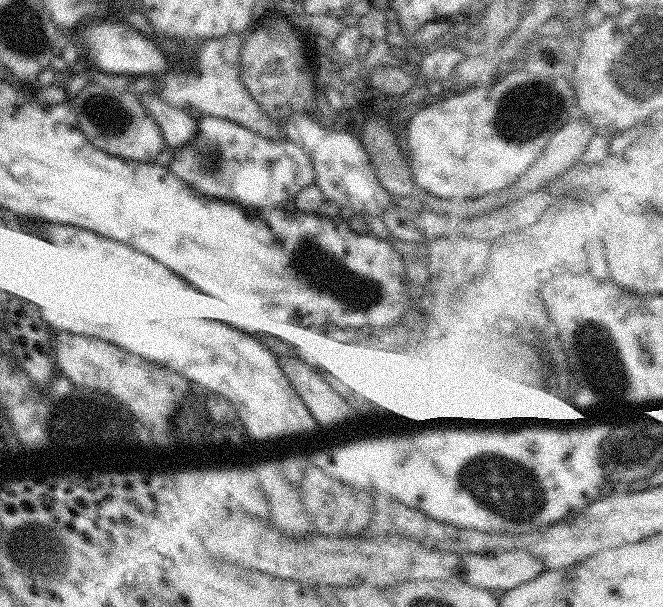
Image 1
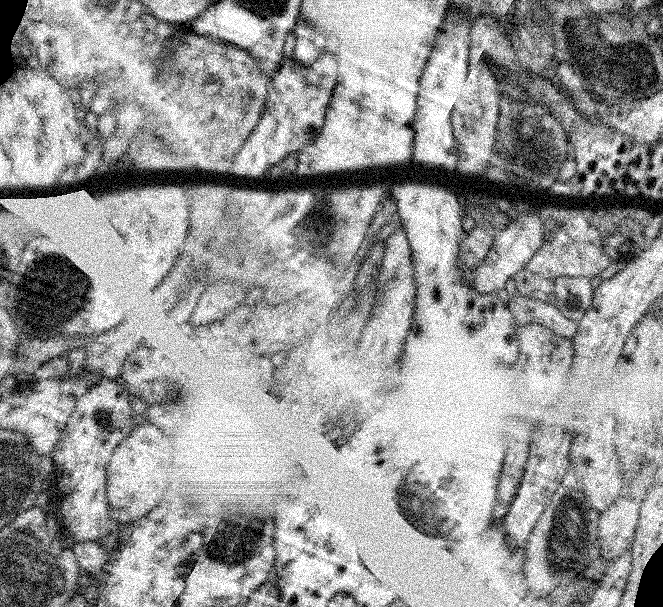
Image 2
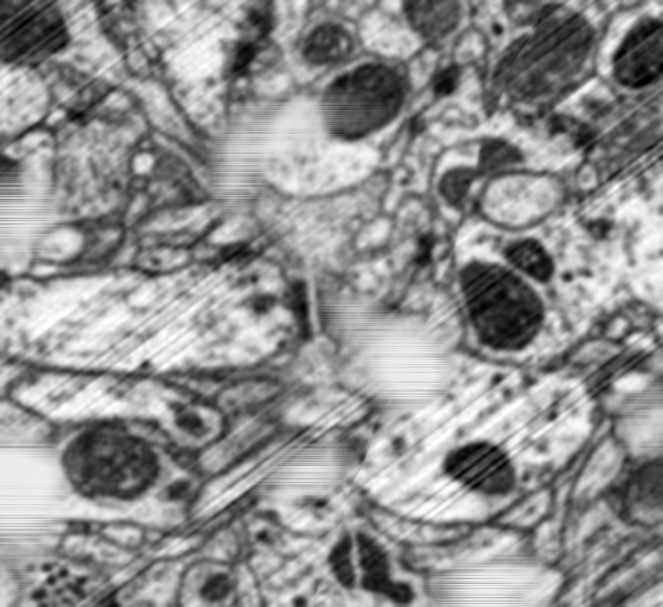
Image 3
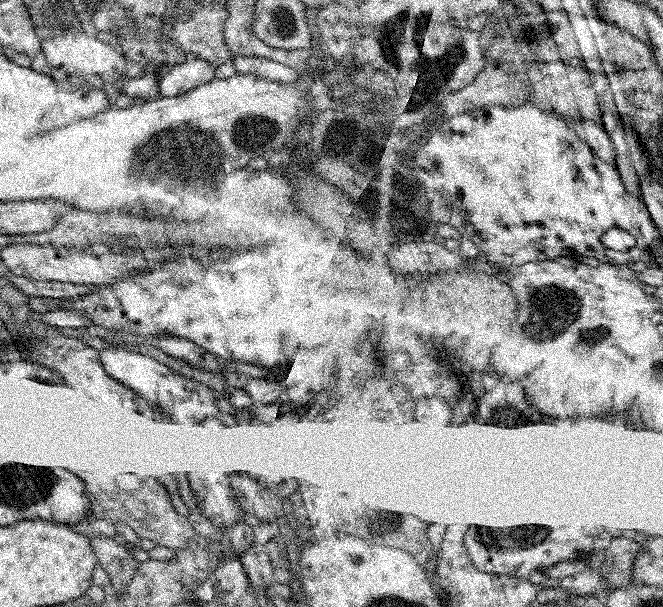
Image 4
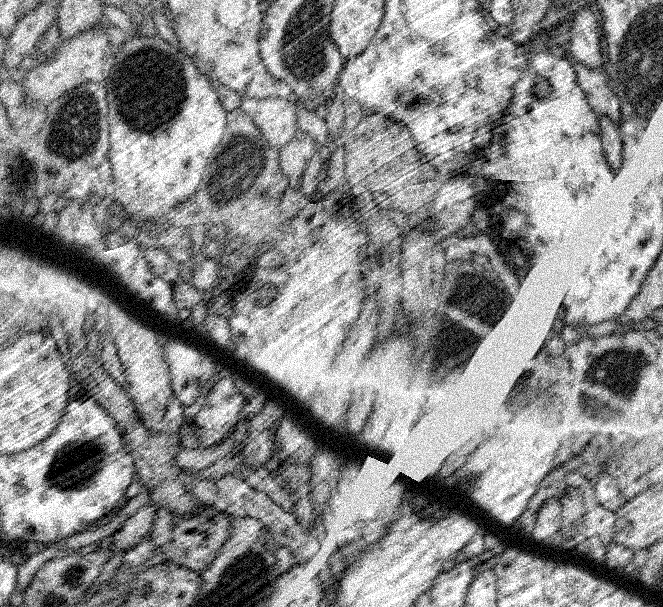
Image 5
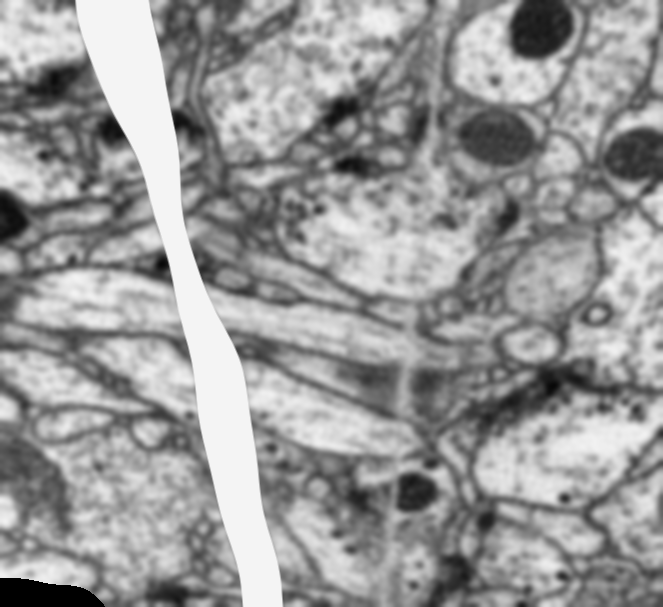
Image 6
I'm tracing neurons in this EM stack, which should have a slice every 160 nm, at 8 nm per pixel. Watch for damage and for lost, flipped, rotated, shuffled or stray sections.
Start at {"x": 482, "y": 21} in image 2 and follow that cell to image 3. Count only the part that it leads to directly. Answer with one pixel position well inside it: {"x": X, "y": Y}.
{"x": 1, "y": 422}

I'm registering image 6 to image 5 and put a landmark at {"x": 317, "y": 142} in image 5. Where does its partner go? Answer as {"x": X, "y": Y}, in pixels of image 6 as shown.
{"x": 541, "y": 206}

